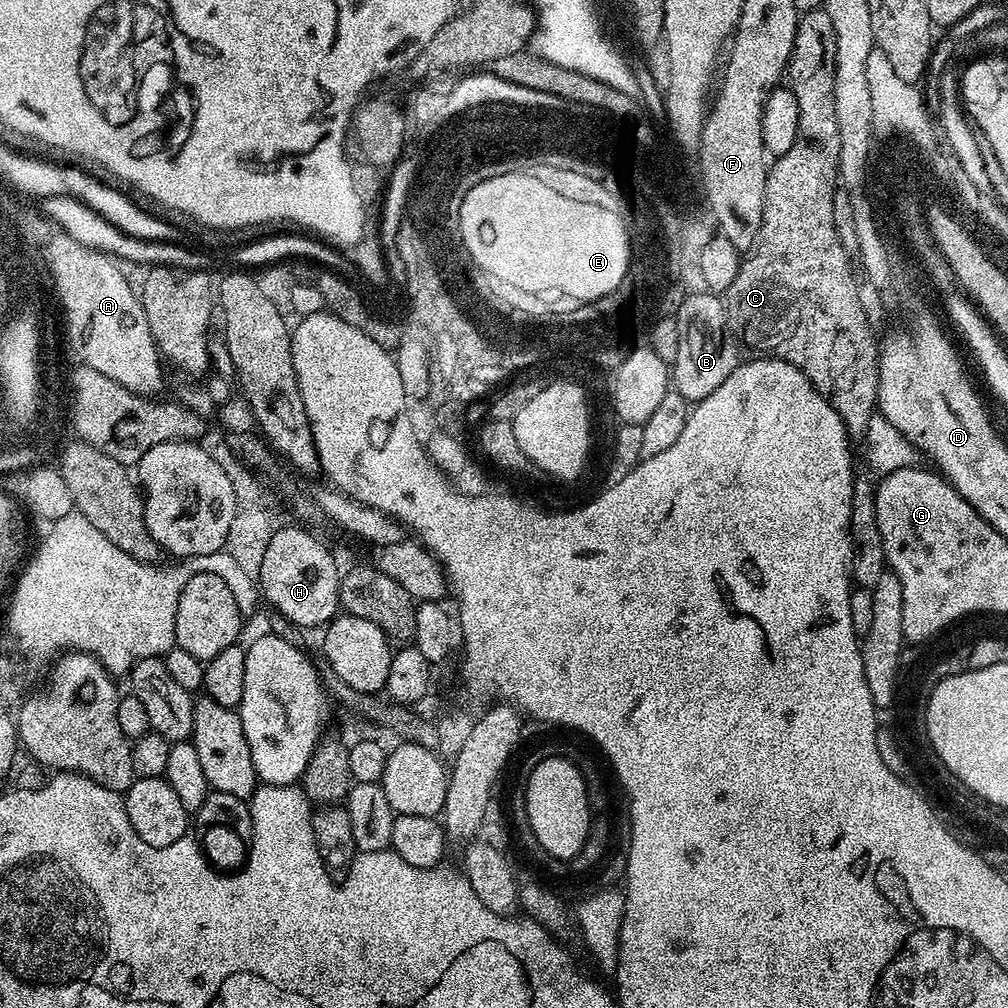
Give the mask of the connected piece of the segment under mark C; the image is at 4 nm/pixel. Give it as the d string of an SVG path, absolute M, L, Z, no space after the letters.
M834 114L834 122L832 124L834 124L834 128L830 132L830 138L812 138L812 136L808 136L808 140L804 140L806 144L814 146L812 150L820 150L820 154L816 158L816 160L820 160L818 164L806 164L808 162L806 154L785 154L784 152L779 153L773 159L776 161L771 161L765 178L764 213L762 214L759 239L756 241L755 247L752 248L750 255L741 263L738 270L738 278L734 278L734 282L728 287L726 307L728 310L728 323L732 325L733 332L738 334L743 347L745 349L747 349L746 347L753 348L756 351L753 353L763 354L768 358L789 360L795 368L803 370L811 384L832 403L832 408L840 415L844 425L848 427L849 437L856 438L856 436L863 437L867 433L870 418L878 408L876 402L876 387L878 386L878 370L876 369L878 363L878 336L868 335L868 328L864 324L864 316L860 312L859 301L856 299L856 291L851 278L852 271L848 269L844 254L837 244L836 236L833 235L832 208L829 207L829 188L835 179L834 174L840 171L838 117L836 114Z

